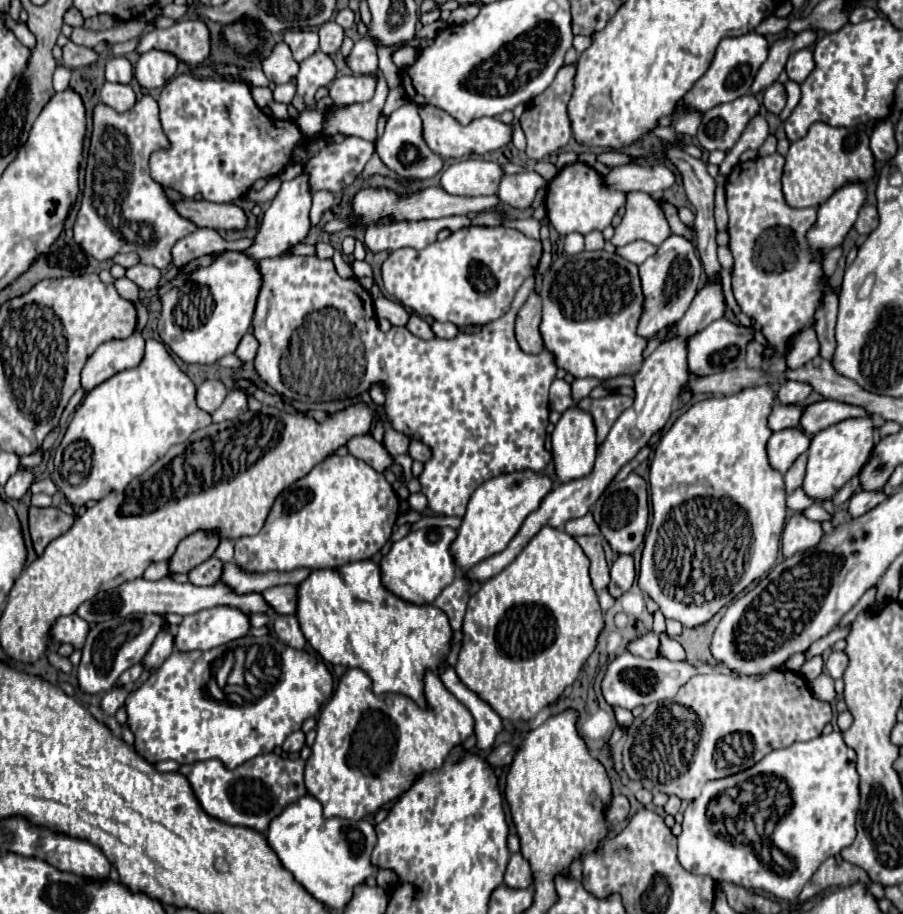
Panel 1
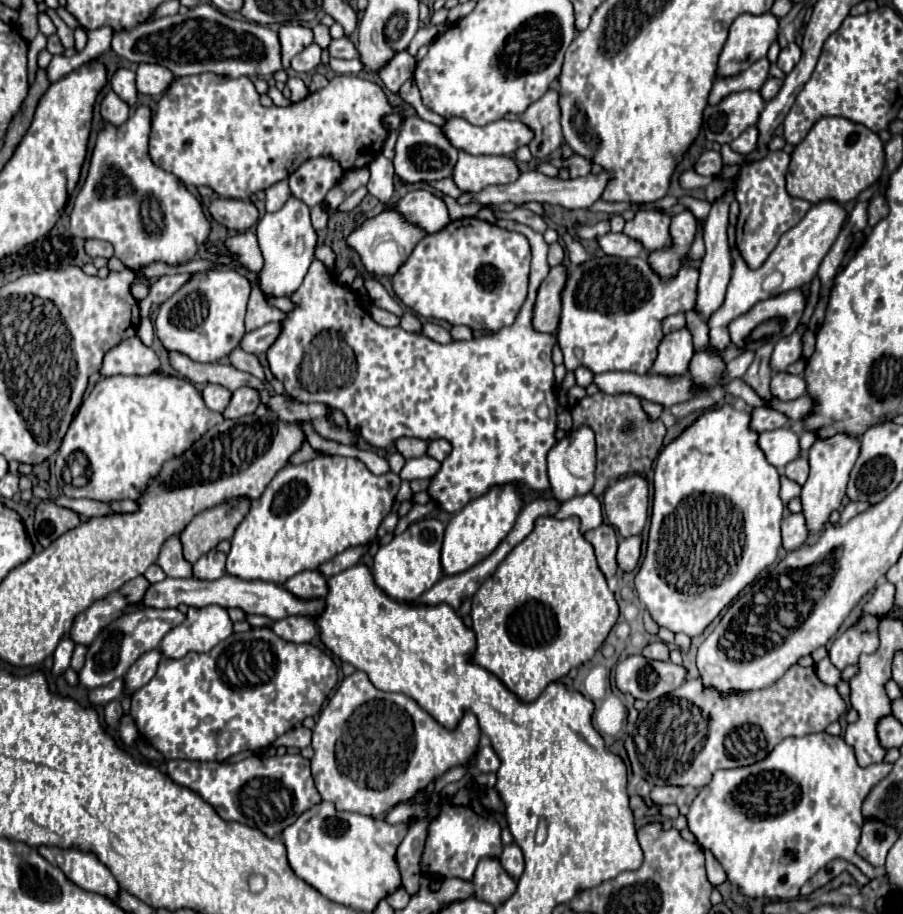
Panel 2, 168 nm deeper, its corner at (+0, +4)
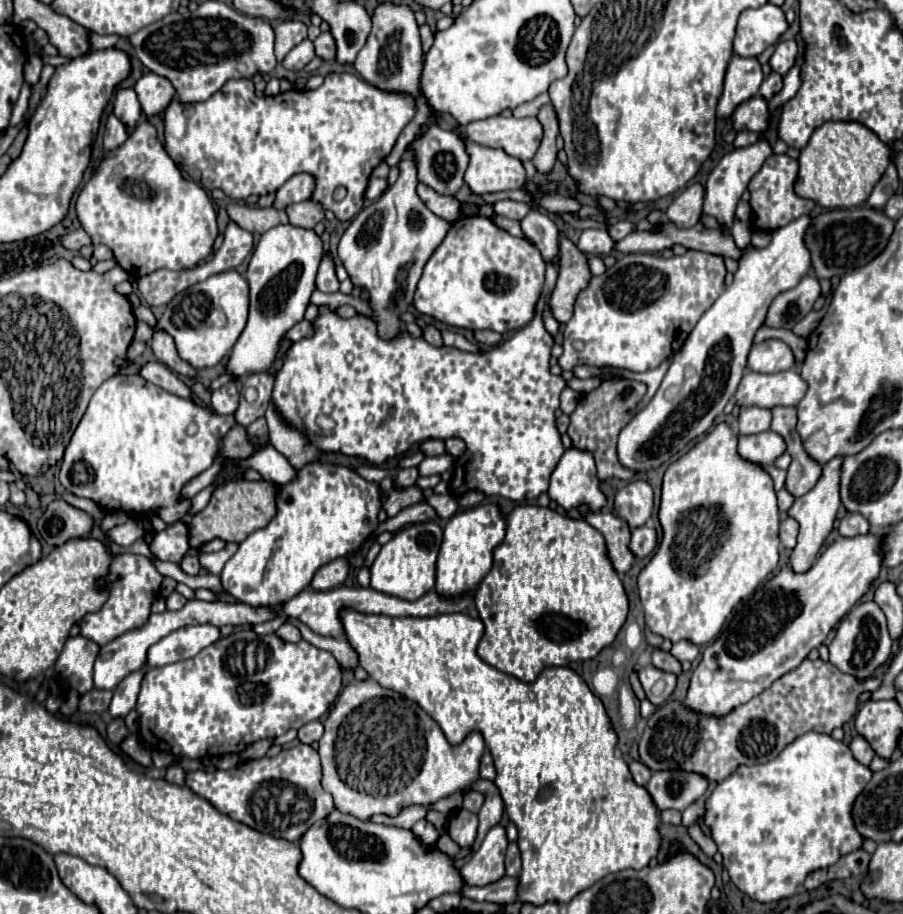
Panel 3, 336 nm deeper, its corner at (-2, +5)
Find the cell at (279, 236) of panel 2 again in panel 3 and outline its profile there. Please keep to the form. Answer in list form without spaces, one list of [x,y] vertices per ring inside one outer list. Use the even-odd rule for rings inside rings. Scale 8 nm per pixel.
[[[290,223],[276,225],[260,237],[246,271],[246,281],[250,285],[250,317],[230,353],[228,373],[242,377],[246,373],[266,371],[272,365],[284,333],[302,321],[322,253],[322,239],[316,231]]]

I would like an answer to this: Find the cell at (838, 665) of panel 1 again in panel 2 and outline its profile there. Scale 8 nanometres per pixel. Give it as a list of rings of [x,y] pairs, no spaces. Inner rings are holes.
[[[862,614],[856,624],[846,628],[830,646],[828,656],[832,664],[844,670],[850,664],[858,664],[862,650],[874,652],[880,646],[878,638],[878,624],[880,618],[874,614]]]

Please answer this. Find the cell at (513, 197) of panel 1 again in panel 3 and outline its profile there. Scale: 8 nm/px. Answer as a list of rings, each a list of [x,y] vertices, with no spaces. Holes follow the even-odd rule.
[[[534,209],[520,221],[520,225],[522,225],[524,235],[528,239],[532,239],[536,243],[536,247],[540,249],[544,261],[550,261],[550,259],[554,259],[558,255],[560,231],[558,231],[558,227],[554,225],[554,221],[548,215]]]

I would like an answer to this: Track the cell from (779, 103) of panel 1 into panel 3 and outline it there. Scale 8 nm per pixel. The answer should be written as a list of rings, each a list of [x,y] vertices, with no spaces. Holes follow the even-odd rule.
[[[770,73],[770,75],[762,81],[760,95],[762,95],[766,101],[770,101],[780,89],[782,89],[782,75],[778,75],[778,73]]]

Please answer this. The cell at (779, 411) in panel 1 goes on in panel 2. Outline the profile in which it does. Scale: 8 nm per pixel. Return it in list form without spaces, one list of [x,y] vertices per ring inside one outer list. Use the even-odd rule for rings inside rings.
[[[752,408],[752,414],[750,414],[750,428],[754,432],[766,432],[766,430],[776,430],[776,428],[782,428],[788,424],[788,418],[778,412],[778,410],[772,410],[772,408]]]

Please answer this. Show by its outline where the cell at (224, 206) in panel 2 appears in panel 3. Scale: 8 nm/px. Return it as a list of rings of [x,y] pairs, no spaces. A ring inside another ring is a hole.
[[[230,203],[226,211],[238,227],[252,231],[252,233],[264,233],[272,229],[274,225],[288,221],[286,211],[280,211],[274,207],[266,209],[266,207],[250,207],[246,203]]]

